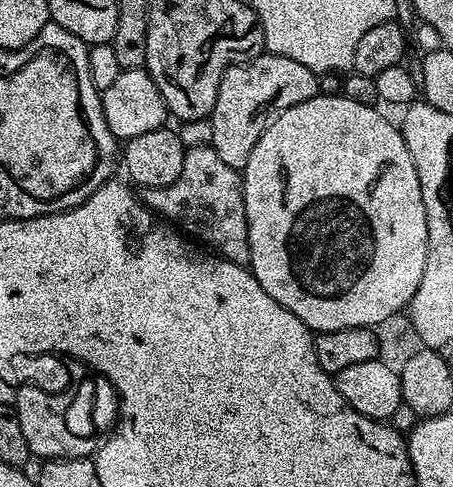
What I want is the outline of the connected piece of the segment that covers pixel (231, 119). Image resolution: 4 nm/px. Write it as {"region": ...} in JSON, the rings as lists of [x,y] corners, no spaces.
{"region":[[[261,53],[247,62],[230,66],[221,76],[221,84],[217,88],[217,104],[213,104],[210,122],[213,124],[213,136],[210,145],[221,156],[221,161],[229,164],[229,168],[243,171],[249,164],[249,152],[257,144],[257,140],[265,132],[265,128],[275,115],[301,104],[305,100],[316,97],[319,91],[319,78],[305,64],[297,64],[297,60],[289,60],[289,56]]]}

